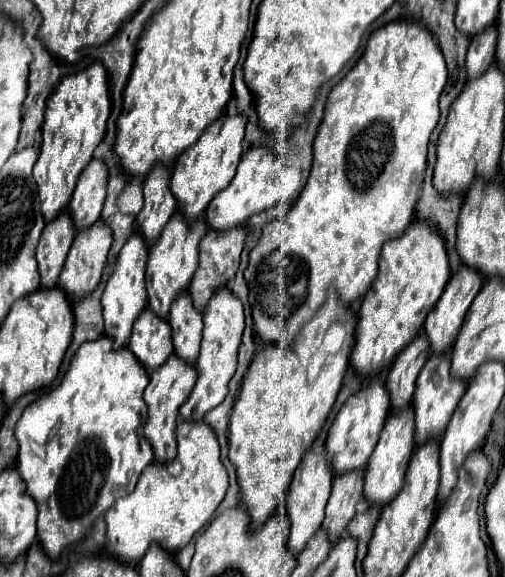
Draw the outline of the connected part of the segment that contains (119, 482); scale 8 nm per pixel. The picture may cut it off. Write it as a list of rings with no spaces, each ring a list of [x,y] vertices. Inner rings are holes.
[[[102,336],[94,342],[82,344],[82,348],[78,348],[78,352],[74,354],[60,386],[30,404],[22,414],[22,420],[16,428],[16,436],[20,442],[16,466],[28,486],[30,496],[34,496],[38,504],[38,538],[46,556],[50,556],[52,560],[58,560],[66,546],[78,542],[94,524],[94,520],[102,512],[106,512],[106,508],[118,496],[132,492],[138,482],[138,476],[150,464],[150,460],[146,462],[142,458],[138,438],[146,414],[146,402],[142,396],[146,384],[148,374],[142,364],[138,364],[136,356],[132,356],[126,346],[114,350],[112,340],[108,336]],[[40,426],[44,426],[44,430],[50,430],[50,434],[42,434]],[[32,444],[44,448],[42,458],[32,450]]]

